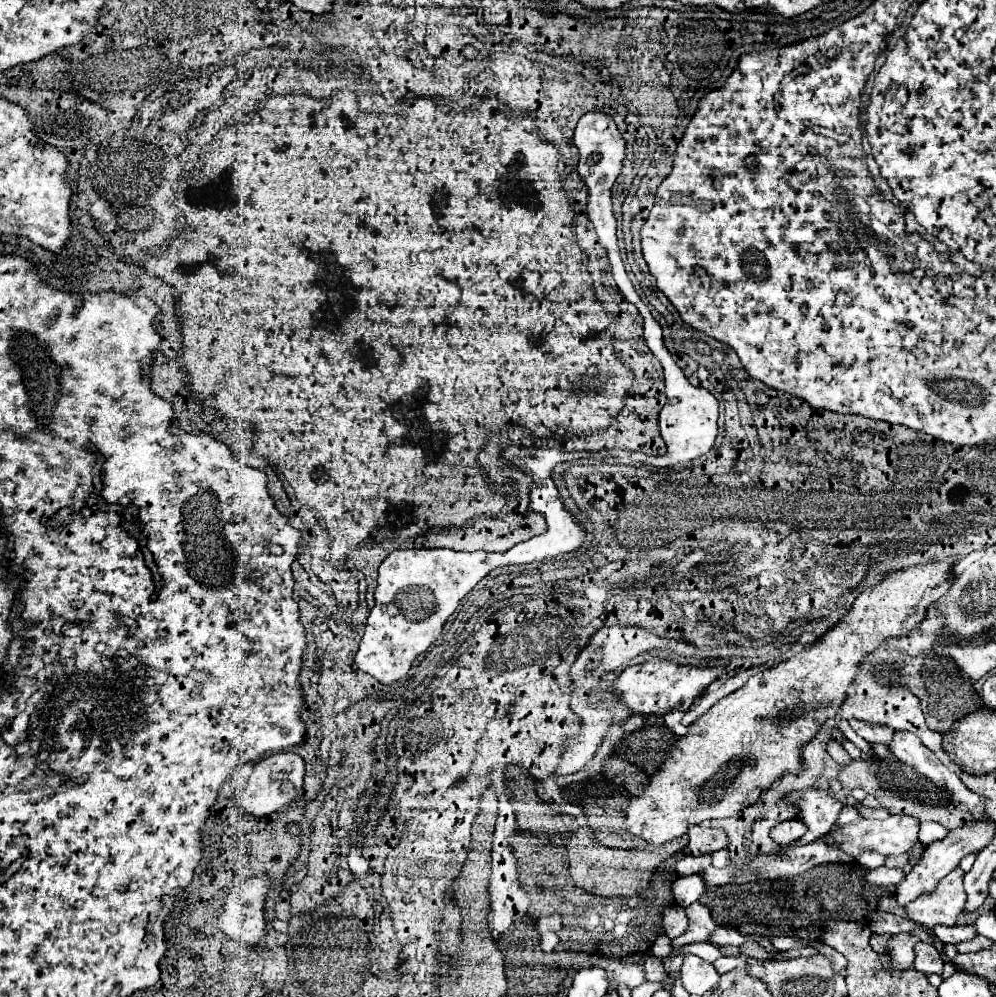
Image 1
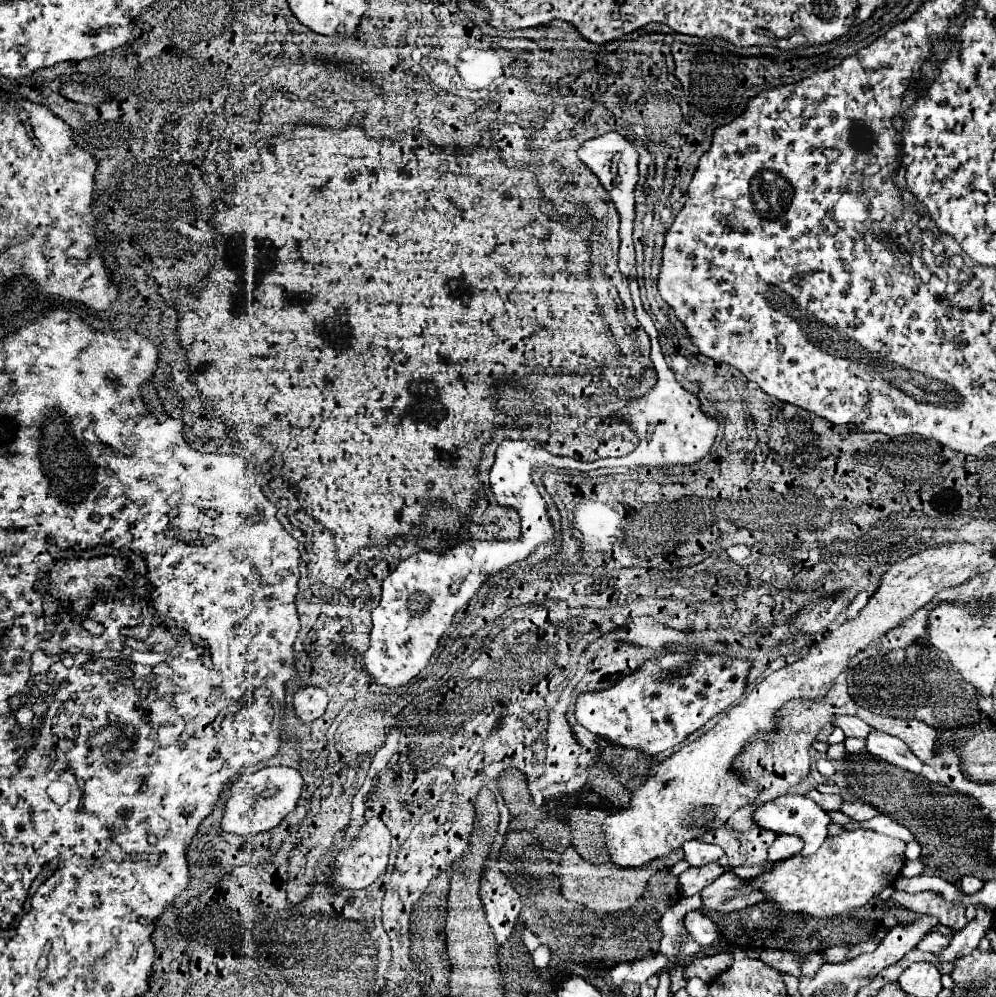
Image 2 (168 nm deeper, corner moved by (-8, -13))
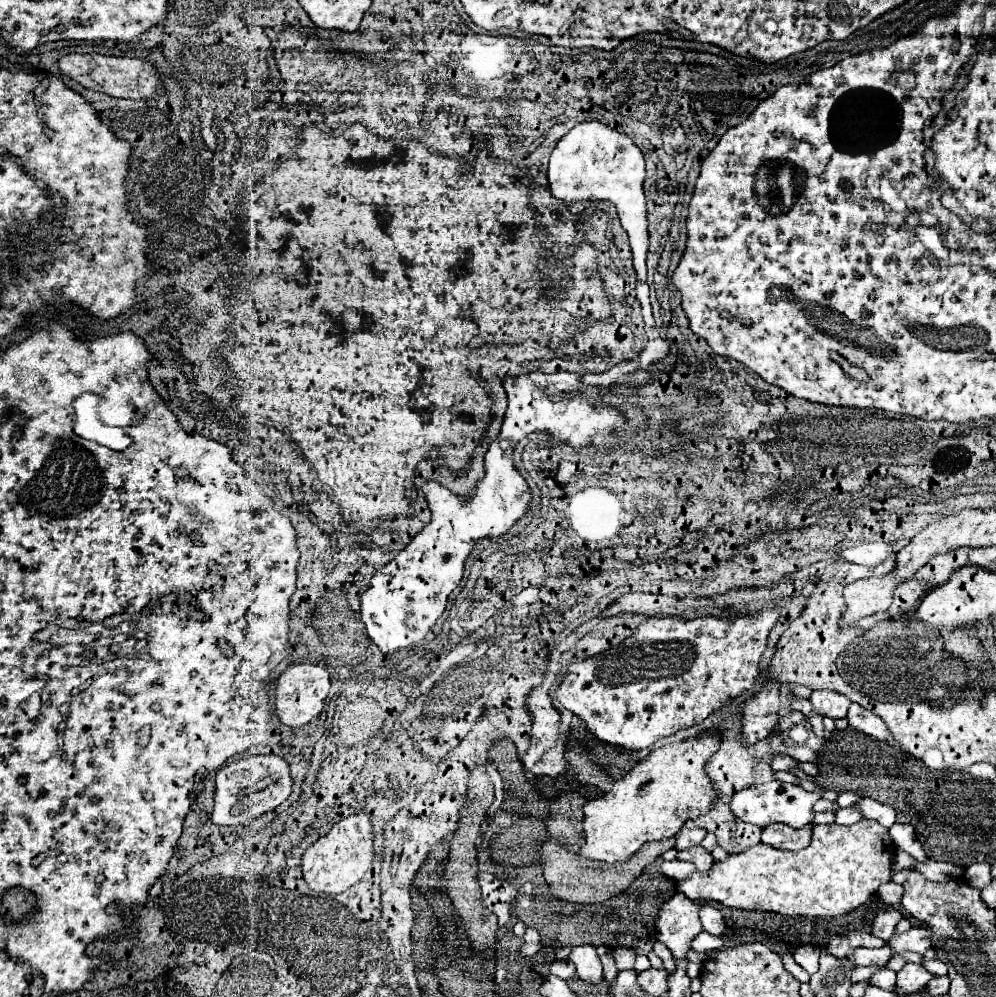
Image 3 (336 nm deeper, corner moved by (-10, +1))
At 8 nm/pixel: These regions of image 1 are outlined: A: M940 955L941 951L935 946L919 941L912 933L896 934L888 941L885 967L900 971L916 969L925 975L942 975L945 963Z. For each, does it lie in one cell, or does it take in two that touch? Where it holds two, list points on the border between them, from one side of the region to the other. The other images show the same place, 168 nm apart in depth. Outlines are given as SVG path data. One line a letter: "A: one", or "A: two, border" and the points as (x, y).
A: two, border (919, 941), (913, 949), (913, 965), (915, 968)

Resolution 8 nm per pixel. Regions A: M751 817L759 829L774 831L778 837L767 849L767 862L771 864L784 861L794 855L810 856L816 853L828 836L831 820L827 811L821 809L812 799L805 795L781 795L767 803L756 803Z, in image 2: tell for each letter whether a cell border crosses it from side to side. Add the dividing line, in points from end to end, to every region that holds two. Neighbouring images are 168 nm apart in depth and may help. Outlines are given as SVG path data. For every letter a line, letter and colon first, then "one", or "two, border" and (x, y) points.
A: two, border (778, 834), (795, 834), (803, 843), (801, 853)

